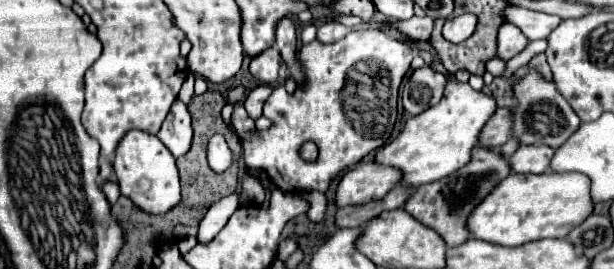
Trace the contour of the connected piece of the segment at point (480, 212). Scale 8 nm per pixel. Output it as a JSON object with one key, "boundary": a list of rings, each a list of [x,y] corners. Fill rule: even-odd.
{"boundary":[[[510,173],[468,217],[468,233],[472,239],[488,241],[504,247],[518,247],[538,239],[566,237],[592,213],[590,179],[580,173],[542,173],[516,175]]]}

